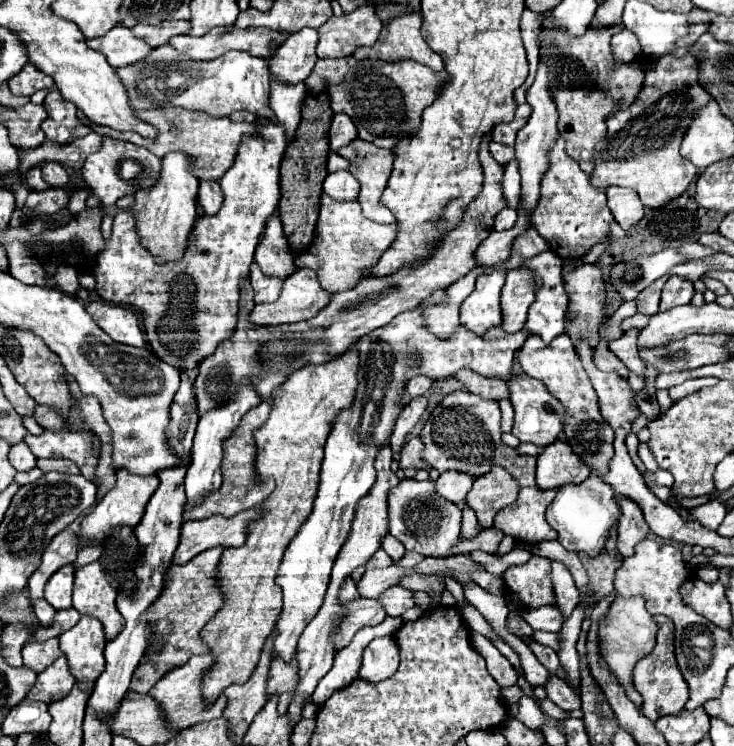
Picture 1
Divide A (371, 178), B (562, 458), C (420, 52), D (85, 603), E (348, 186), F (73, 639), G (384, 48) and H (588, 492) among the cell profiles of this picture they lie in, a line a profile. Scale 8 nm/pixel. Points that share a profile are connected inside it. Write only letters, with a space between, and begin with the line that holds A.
A
B
C G
D
E
F
H

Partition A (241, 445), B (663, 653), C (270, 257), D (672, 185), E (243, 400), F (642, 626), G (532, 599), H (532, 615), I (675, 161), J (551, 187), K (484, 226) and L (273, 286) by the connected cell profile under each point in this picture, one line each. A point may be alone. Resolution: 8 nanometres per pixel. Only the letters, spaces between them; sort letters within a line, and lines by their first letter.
A
B
C
D I
E
F
G
H
J
K
L

